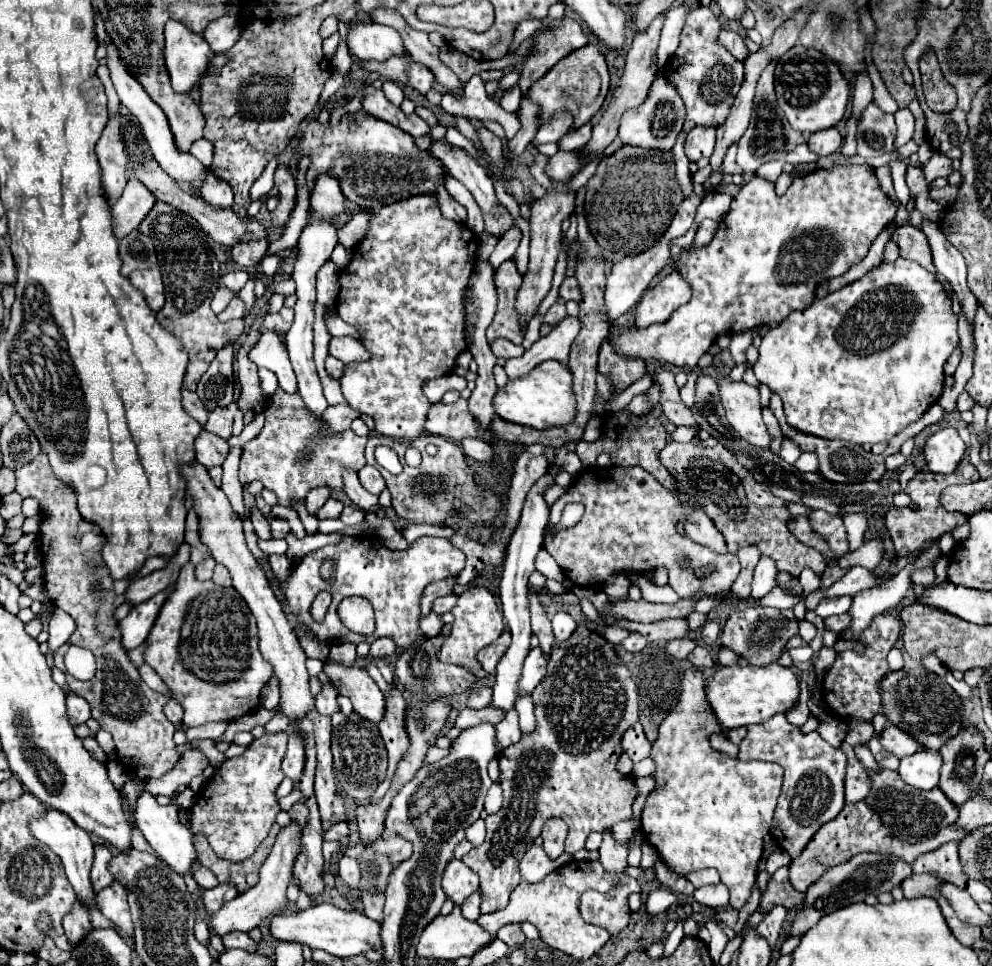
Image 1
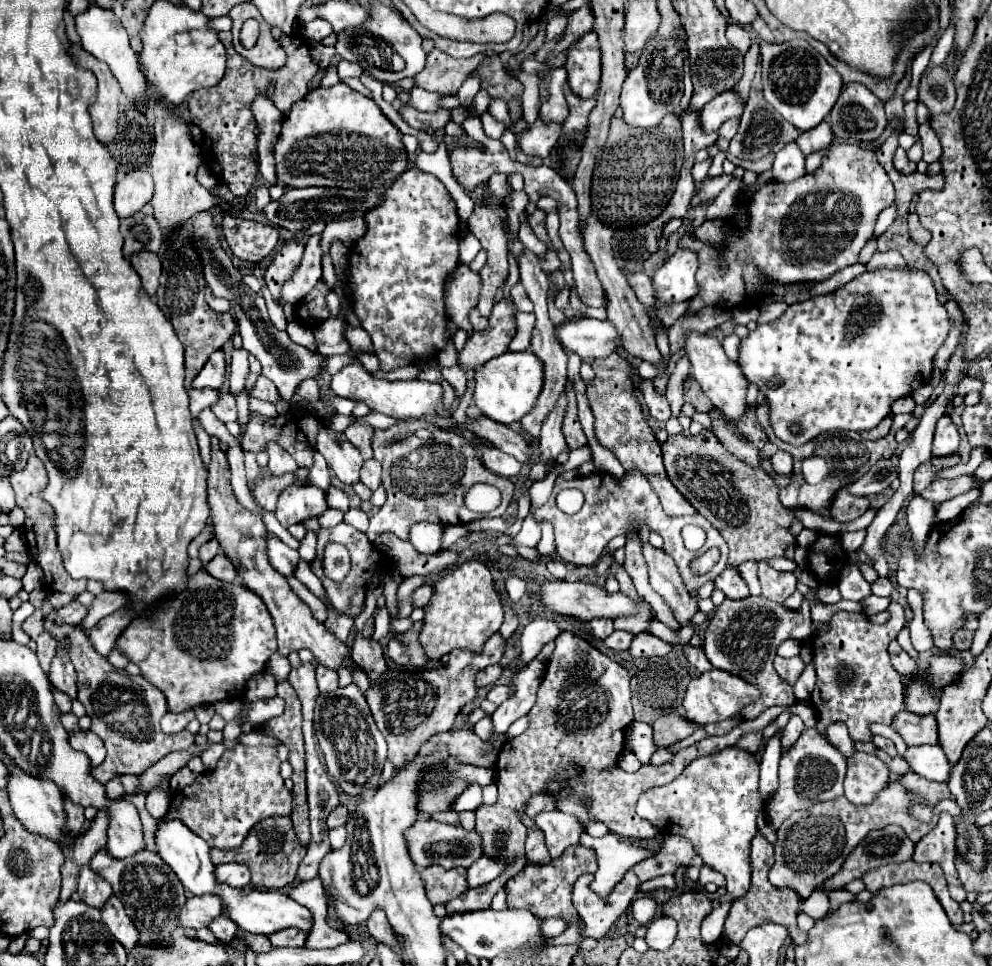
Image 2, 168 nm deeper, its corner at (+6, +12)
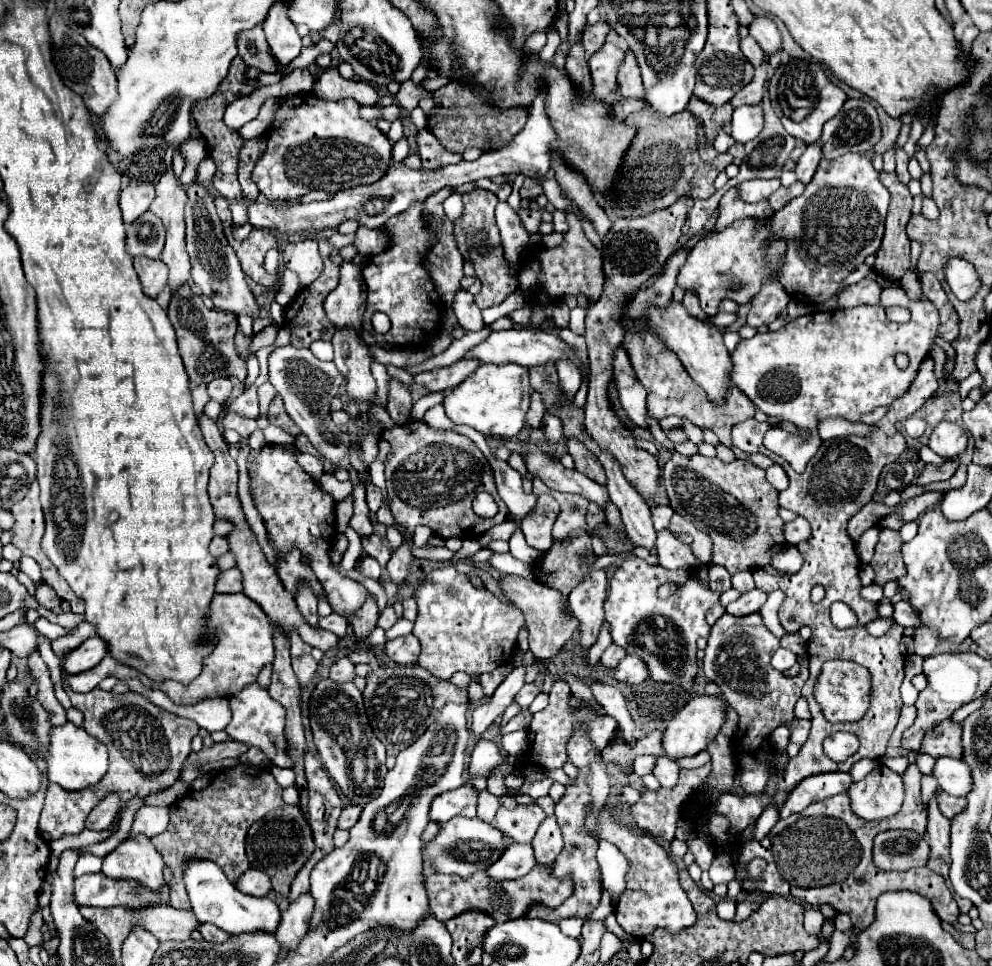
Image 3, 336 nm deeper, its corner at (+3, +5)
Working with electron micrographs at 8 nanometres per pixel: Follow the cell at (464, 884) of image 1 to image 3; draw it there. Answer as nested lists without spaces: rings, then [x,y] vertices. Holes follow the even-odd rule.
[[[535,867],[529,875],[525,875],[521,879],[501,881],[501,883],[489,879],[485,873],[475,873],[469,879],[433,873],[427,877],[425,887],[427,887],[427,897],[429,897],[429,907],[441,923],[451,917],[457,917],[469,909],[481,909],[485,913],[491,913],[497,921],[509,921],[509,919],[523,917],[525,909],[529,909],[527,905],[543,903],[547,907],[557,907],[573,893],[573,881],[569,881],[569,877],[555,879],[543,867]]]

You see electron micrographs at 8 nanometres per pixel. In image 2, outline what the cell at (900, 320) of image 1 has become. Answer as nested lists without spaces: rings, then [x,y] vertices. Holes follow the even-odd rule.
[[[876,270],[876,272],[864,272],[862,278],[856,278],[854,282],[838,288],[836,292],[832,292],[828,296],[814,296],[806,302],[798,302],[798,304],[788,306],[788,310],[778,320],[758,324],[758,328],[742,340],[740,350],[738,350],[738,364],[742,368],[744,378],[748,382],[756,384],[760,392],[764,392],[764,396],[770,404],[770,424],[774,428],[774,434],[780,440],[790,442],[792,446],[802,446],[802,444],[810,442],[812,438],[816,438],[818,434],[828,432],[828,430],[872,430],[882,418],[886,418],[890,414],[890,406],[894,400],[914,392],[916,388],[920,388],[924,384],[924,378],[932,376],[932,358],[934,358],[936,350],[944,344],[948,330],[950,330],[950,324],[948,324],[946,308],[938,302],[936,288],[926,272],[920,272],[920,270],[910,270],[910,272]],[[790,422],[798,422],[802,426],[802,432],[798,436],[794,436],[790,432]]]

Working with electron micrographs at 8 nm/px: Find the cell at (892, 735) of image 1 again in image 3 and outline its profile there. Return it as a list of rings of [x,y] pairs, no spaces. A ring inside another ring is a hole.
[[[941,721],[929,729],[921,741],[923,753],[931,757],[955,757],[961,759],[961,727],[957,723]]]

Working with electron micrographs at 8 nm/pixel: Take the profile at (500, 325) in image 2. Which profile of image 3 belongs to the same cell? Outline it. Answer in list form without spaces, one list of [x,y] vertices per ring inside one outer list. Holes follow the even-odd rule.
[[[459,359],[449,367],[439,367],[415,375],[415,383],[423,383],[429,391],[445,391],[461,385],[461,381],[465,381],[465,377],[469,377],[469,373],[473,373],[479,367],[479,363],[481,361],[477,359]]]

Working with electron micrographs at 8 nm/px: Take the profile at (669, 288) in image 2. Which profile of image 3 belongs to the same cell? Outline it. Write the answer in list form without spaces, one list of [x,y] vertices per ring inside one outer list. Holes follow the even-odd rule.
[[[741,219],[723,229],[721,233],[713,233],[701,239],[689,253],[685,265],[679,269],[677,285],[685,291],[693,289],[699,297],[701,309],[707,315],[717,313],[717,305],[721,299],[733,299],[737,303],[749,303],[751,297],[759,291],[765,277],[775,277],[775,265],[785,253],[785,241],[773,237],[769,231],[769,221],[755,229],[751,219]],[[769,241],[769,251],[765,251],[765,243]],[[771,265],[771,267],[769,267]]]

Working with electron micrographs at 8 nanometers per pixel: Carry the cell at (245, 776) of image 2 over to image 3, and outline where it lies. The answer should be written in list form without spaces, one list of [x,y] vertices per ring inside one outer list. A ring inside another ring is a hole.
[[[239,763],[237,767],[221,771],[221,775],[215,775],[209,789],[189,791],[183,799],[171,805],[169,827],[161,835],[153,837],[153,845],[163,855],[165,865],[169,865],[175,873],[173,883],[169,883],[173,907],[191,907],[189,897],[185,893],[185,883],[179,875],[183,859],[211,859],[225,871],[231,883],[237,881],[239,873],[245,873],[249,869],[249,861],[245,857],[247,829],[251,827],[251,823],[263,819],[269,811],[275,811],[285,805],[281,793],[283,789],[277,785],[271,771],[257,765]]]

